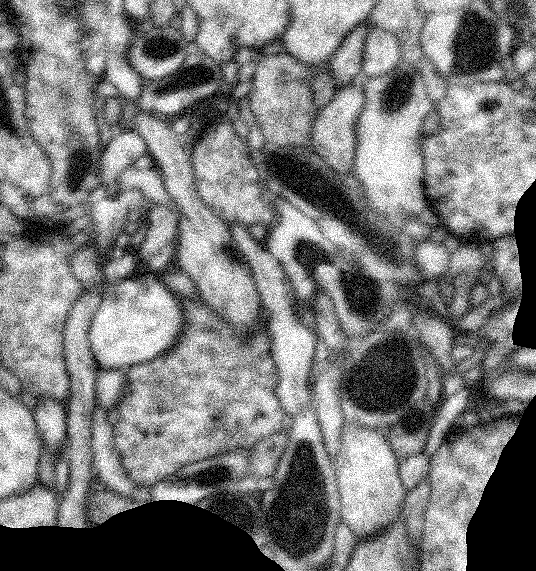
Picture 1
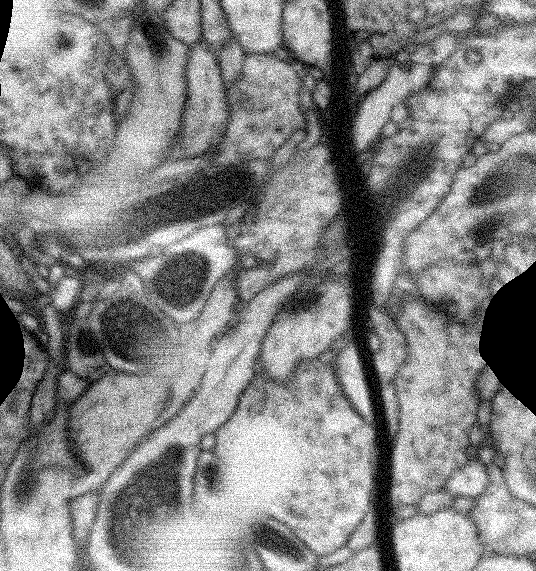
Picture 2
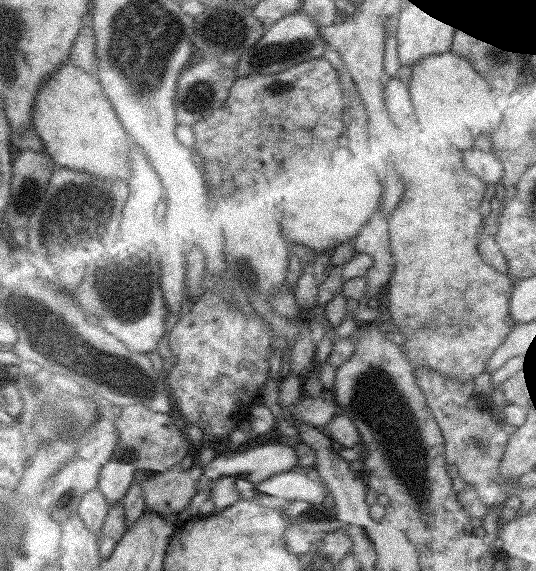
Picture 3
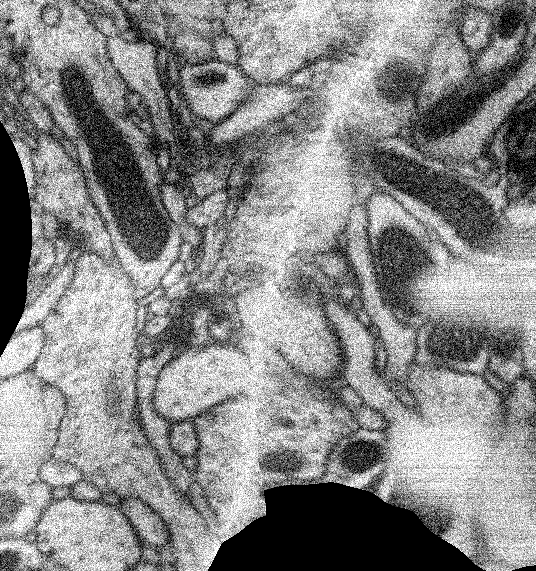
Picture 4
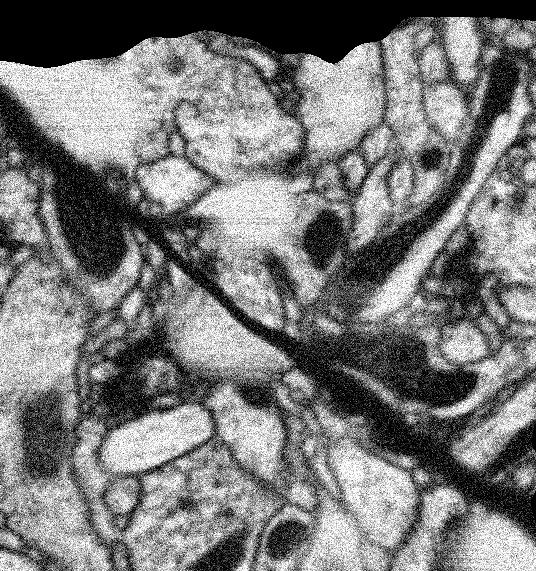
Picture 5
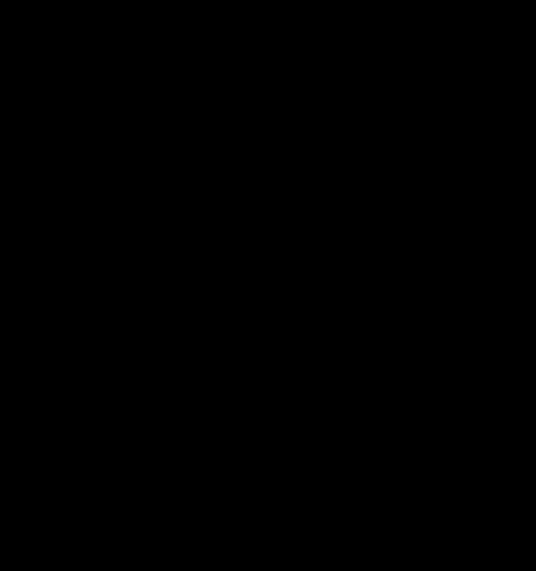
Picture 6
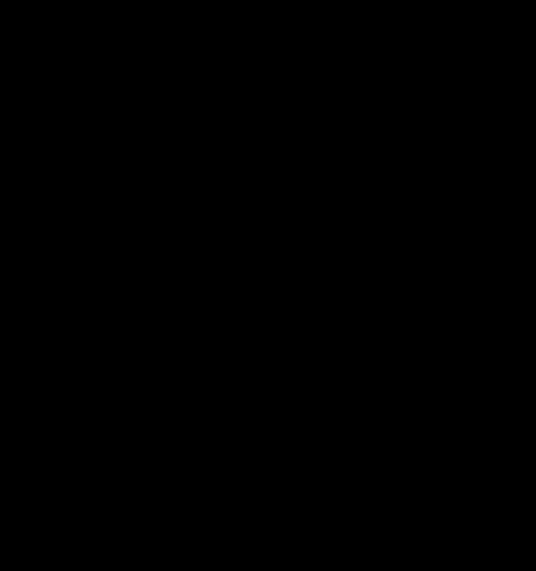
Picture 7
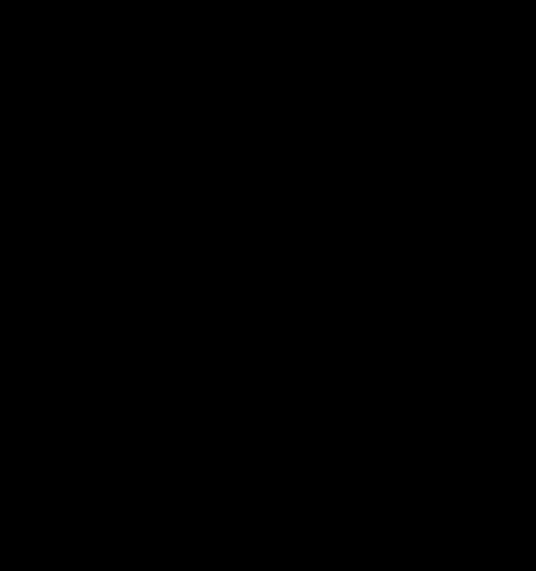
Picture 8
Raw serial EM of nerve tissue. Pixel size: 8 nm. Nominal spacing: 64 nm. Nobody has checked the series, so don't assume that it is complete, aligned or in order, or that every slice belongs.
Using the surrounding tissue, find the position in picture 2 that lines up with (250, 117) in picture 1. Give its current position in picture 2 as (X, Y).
(294, 135)

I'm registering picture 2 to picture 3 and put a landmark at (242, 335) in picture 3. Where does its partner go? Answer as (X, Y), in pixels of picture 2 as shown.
(305, 258)

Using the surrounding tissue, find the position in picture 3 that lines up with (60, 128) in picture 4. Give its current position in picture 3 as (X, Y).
(454, 486)

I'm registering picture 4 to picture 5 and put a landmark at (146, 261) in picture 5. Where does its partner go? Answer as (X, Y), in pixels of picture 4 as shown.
(184, 236)

